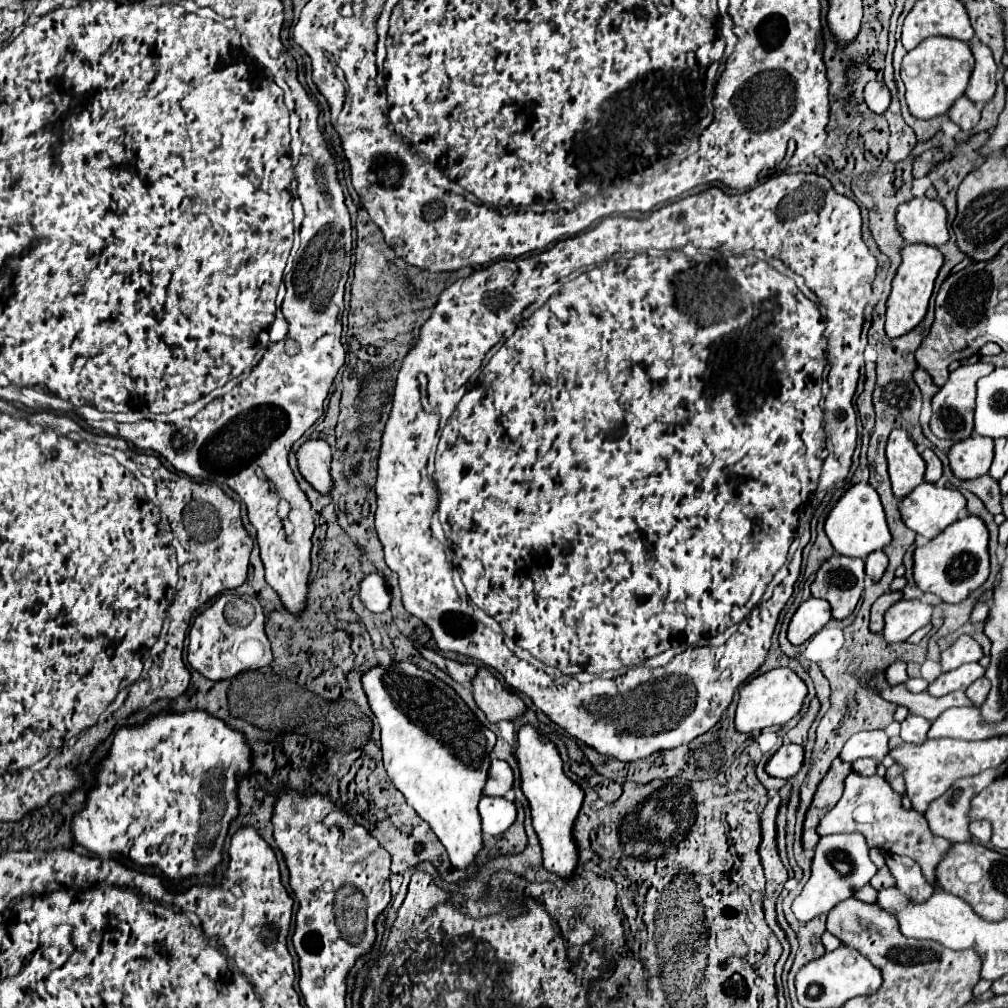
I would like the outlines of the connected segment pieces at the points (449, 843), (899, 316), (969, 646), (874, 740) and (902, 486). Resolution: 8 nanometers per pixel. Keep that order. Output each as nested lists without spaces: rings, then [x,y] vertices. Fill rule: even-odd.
[[[392,663],[388,669],[374,667],[364,673],[362,687],[368,695],[372,713],[380,721],[384,767],[388,771],[388,777],[402,791],[408,805],[414,807],[414,811],[436,833],[440,843],[446,847],[452,865],[456,869],[472,867],[476,863],[476,855],[484,849],[478,803],[484,797],[484,785],[488,781],[490,769],[490,753],[496,745],[496,735],[482,723],[478,723],[476,715],[456,695],[452,687],[412,663]]]
[[[916,243],[916,245],[906,245],[902,249],[902,265],[892,281],[892,293],[886,301],[886,333],[888,333],[888,337],[906,335],[924,319],[928,299],[934,289],[934,279],[942,265],[944,265],[944,255],[936,247]]]
[[[962,635],[950,649],[942,651],[942,671],[952,671],[956,667],[960,667],[962,663],[972,663],[972,661],[980,661],[984,657],[982,647],[970,637],[970,635]]]
[[[902,705],[896,707],[896,715],[894,715],[894,723],[888,725],[886,729],[878,729],[878,731],[868,731],[866,737],[864,733],[856,733],[842,749],[840,753],[840,759],[852,763],[854,759],[858,757],[868,757],[868,759],[874,759],[878,763],[878,769],[876,769],[876,775],[884,777],[886,773],[886,767],[882,765],[882,759],[888,755],[888,737],[890,735],[896,735],[896,729],[900,729],[900,723],[906,719],[908,715],[908,709],[904,709]]]
[[[894,429],[886,445],[888,471],[892,481],[892,493],[896,499],[904,499],[916,485],[924,481],[924,459],[916,451],[908,433]]]

